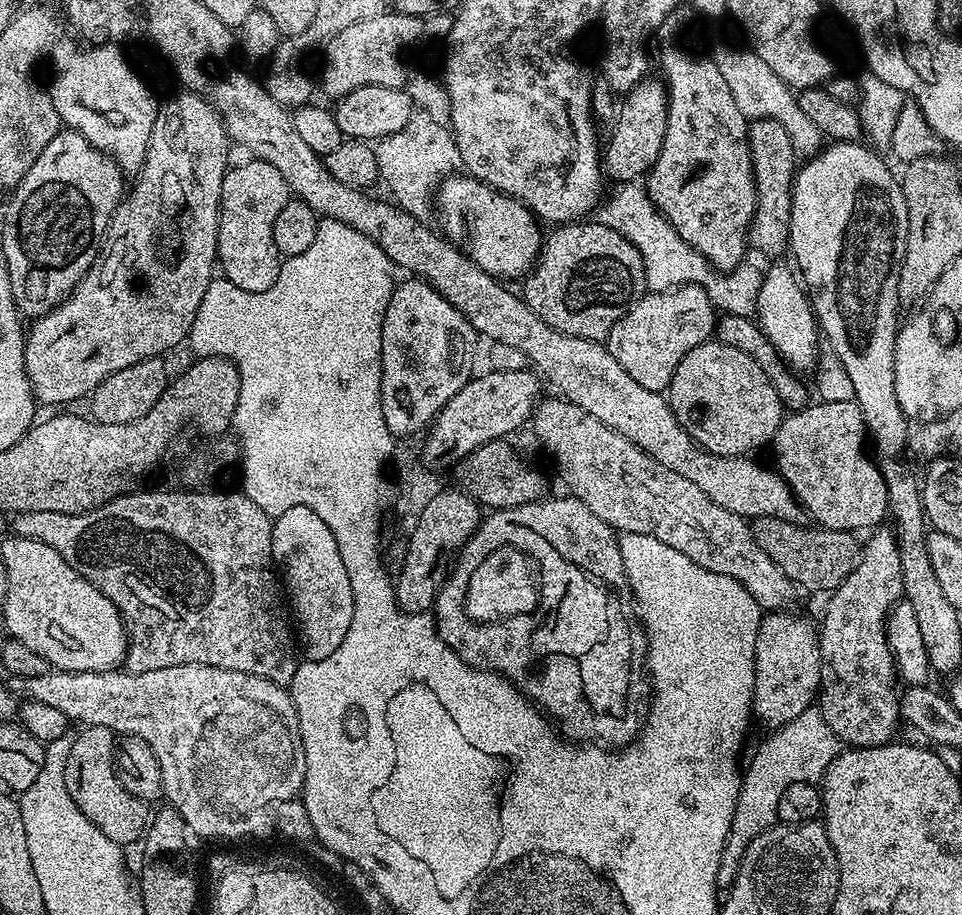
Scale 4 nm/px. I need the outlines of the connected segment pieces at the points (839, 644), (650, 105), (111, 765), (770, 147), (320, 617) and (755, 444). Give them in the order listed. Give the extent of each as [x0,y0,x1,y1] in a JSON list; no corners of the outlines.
[[818,527,904,748],[602,78,668,182],[66,726,149,846],[748,120,798,258],[272,506,354,660],[666,338,786,456]]

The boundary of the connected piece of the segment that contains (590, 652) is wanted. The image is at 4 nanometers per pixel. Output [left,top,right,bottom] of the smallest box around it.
[434,494,650,748]

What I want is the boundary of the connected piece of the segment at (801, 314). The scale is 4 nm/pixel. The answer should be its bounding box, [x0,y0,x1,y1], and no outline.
[756,262,818,374]

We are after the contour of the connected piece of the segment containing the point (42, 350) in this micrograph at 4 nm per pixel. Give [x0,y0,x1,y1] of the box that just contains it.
[24,90,230,406]

